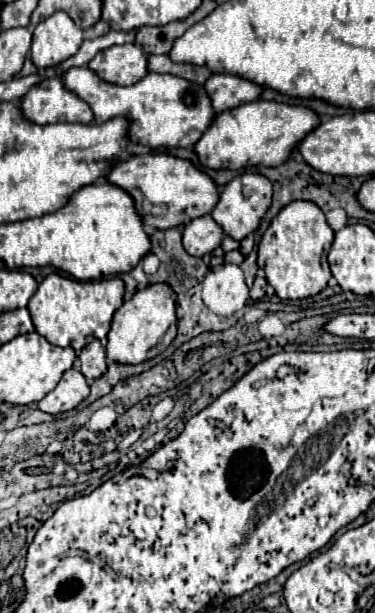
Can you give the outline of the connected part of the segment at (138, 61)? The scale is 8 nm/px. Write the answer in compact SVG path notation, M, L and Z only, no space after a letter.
M137 44L111 46L93 58L89 68L105 82L131 86L147 74L147 56Z

